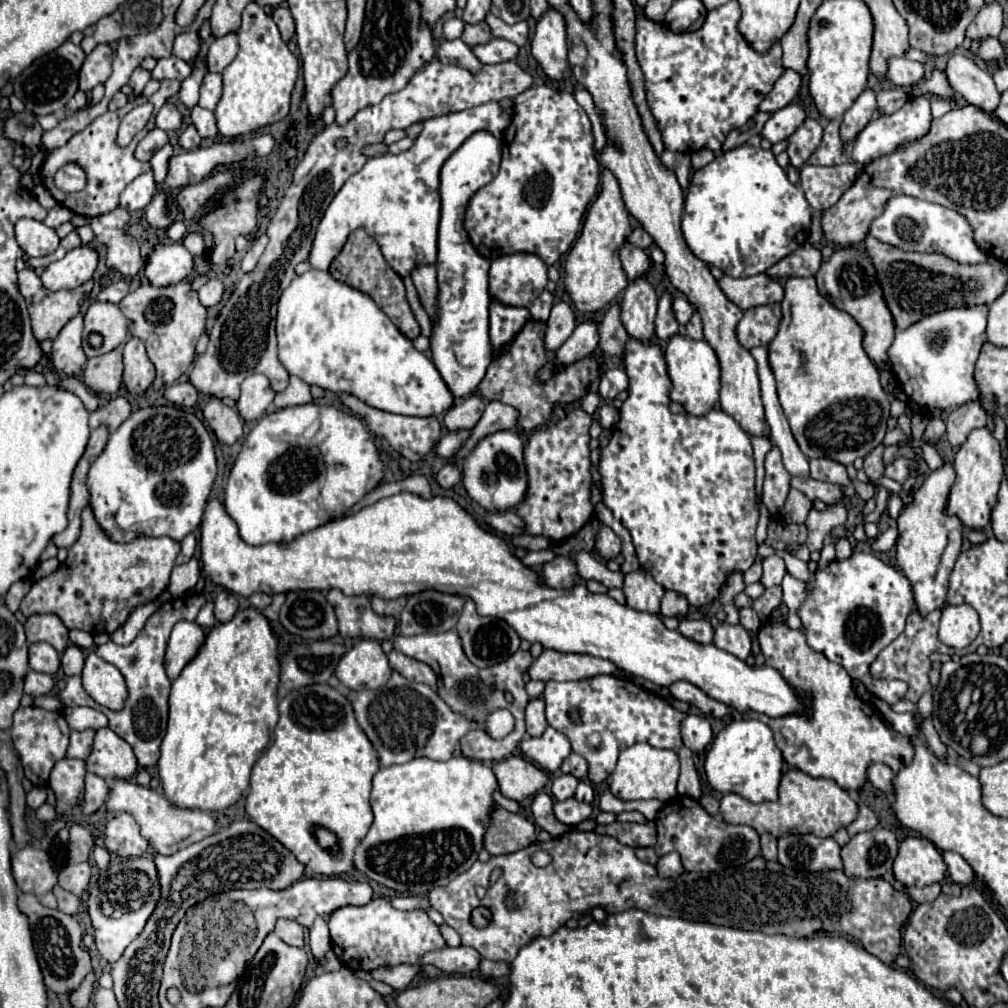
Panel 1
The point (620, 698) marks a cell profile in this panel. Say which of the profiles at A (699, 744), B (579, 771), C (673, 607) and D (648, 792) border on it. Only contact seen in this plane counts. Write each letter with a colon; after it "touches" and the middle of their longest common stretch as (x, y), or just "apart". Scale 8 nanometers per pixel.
A: touches (679, 729)
B: touches (584, 759)
C: apart
D: touches (633, 745)

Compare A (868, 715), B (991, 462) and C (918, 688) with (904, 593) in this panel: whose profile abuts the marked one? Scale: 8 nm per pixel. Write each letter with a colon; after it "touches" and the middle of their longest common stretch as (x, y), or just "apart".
A: touches (824, 655)
B: apart
C: touches (883, 649)

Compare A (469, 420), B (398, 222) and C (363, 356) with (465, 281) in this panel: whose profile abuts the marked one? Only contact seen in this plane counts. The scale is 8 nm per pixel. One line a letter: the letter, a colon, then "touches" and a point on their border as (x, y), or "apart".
A: touches (466, 396)
B: touches (439, 181)
C: touches (441, 377)

